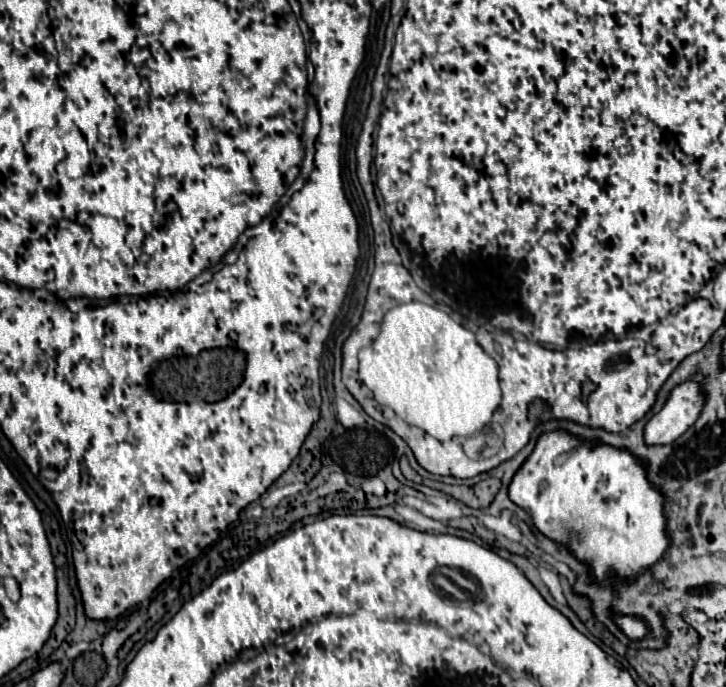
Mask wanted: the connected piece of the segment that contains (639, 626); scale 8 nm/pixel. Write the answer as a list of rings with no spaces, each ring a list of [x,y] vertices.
[[[615,616],[619,628],[631,638],[631,640],[639,640],[647,634],[647,626],[643,620],[633,618],[633,616]]]

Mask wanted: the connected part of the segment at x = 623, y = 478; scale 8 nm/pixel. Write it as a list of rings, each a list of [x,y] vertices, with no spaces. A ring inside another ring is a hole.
[[[561,430],[539,438],[531,458],[515,474],[509,486],[509,498],[517,506],[529,510],[539,532],[567,544],[579,560],[589,562],[597,580],[611,570],[627,580],[633,580],[637,574],[655,564],[669,546],[669,536],[663,522],[663,494],[649,484],[647,472],[637,458],[627,450],[617,450],[611,446],[597,446],[591,450],[589,442],[579,442]]]

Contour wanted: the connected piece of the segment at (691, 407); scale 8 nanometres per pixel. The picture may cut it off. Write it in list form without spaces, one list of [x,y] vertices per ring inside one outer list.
[[[697,382],[679,384],[663,410],[645,424],[645,444],[671,444],[675,442],[699,416],[705,394]]]

